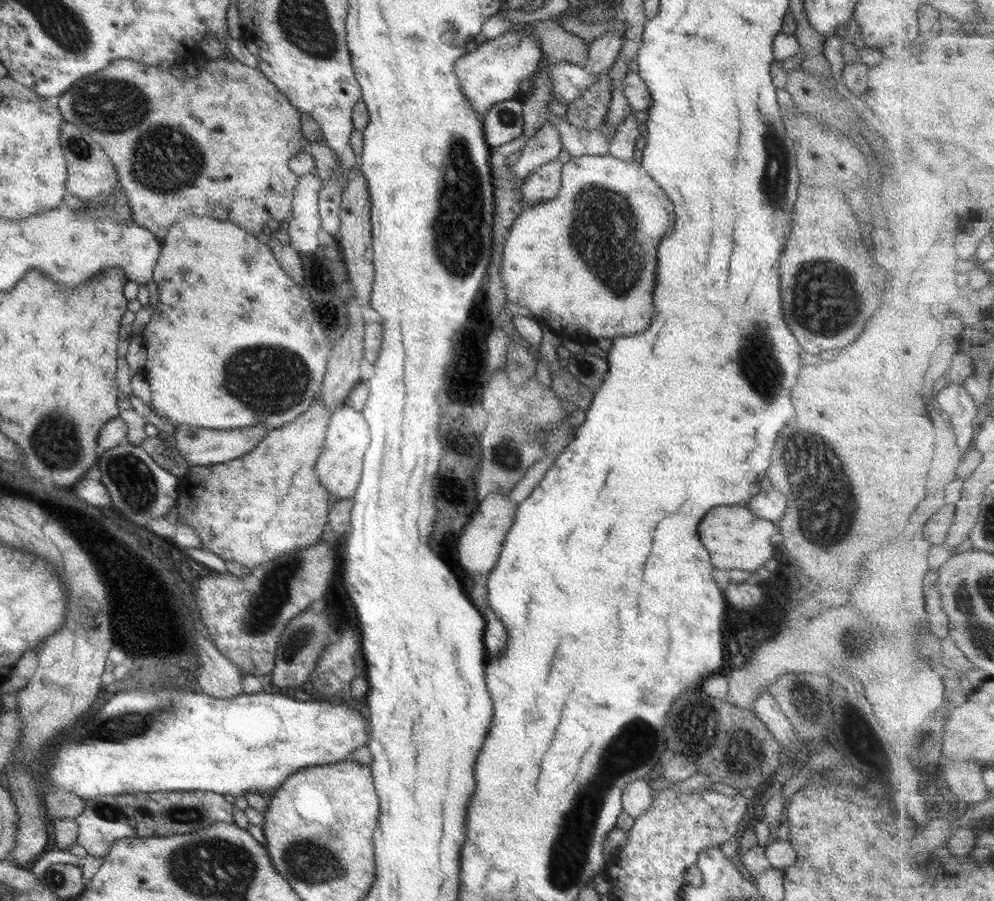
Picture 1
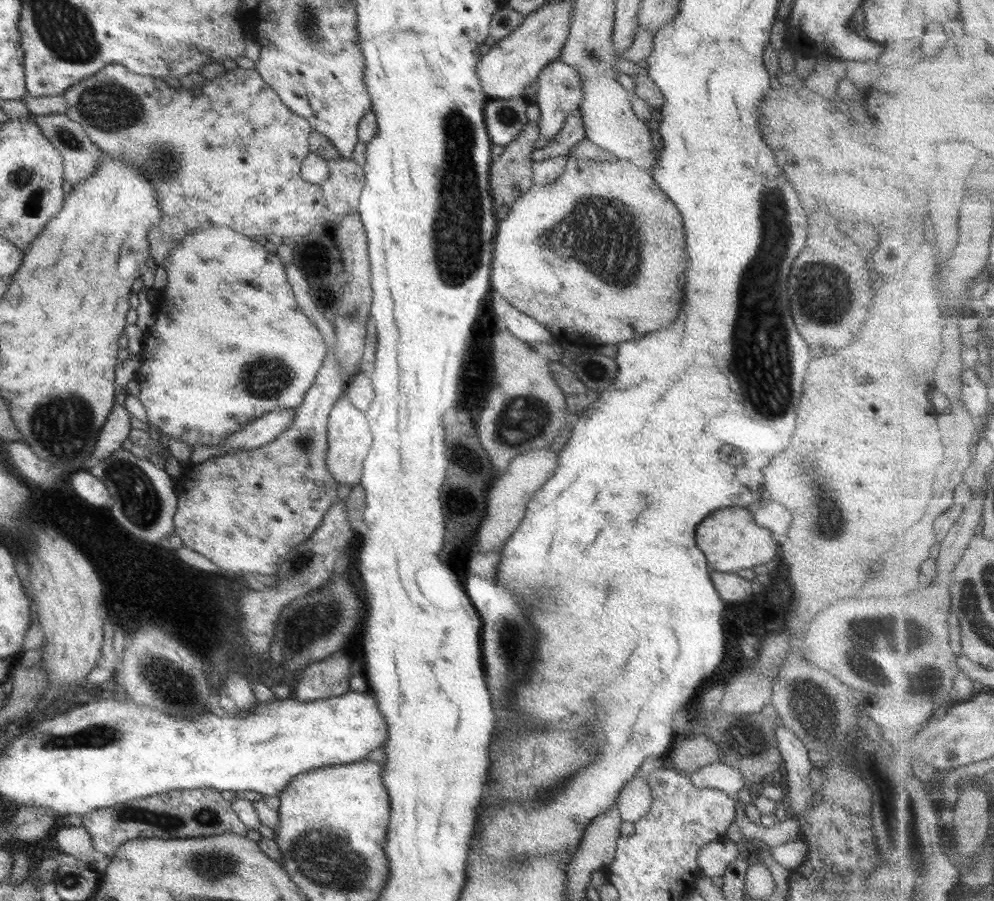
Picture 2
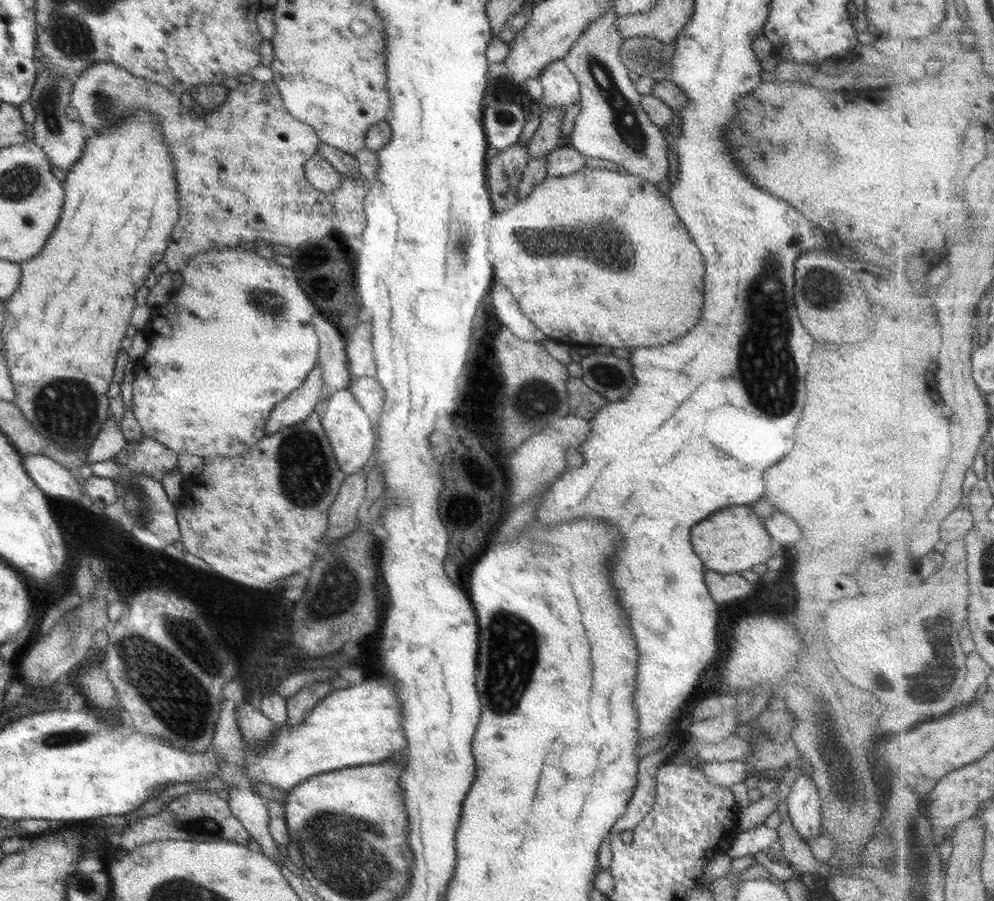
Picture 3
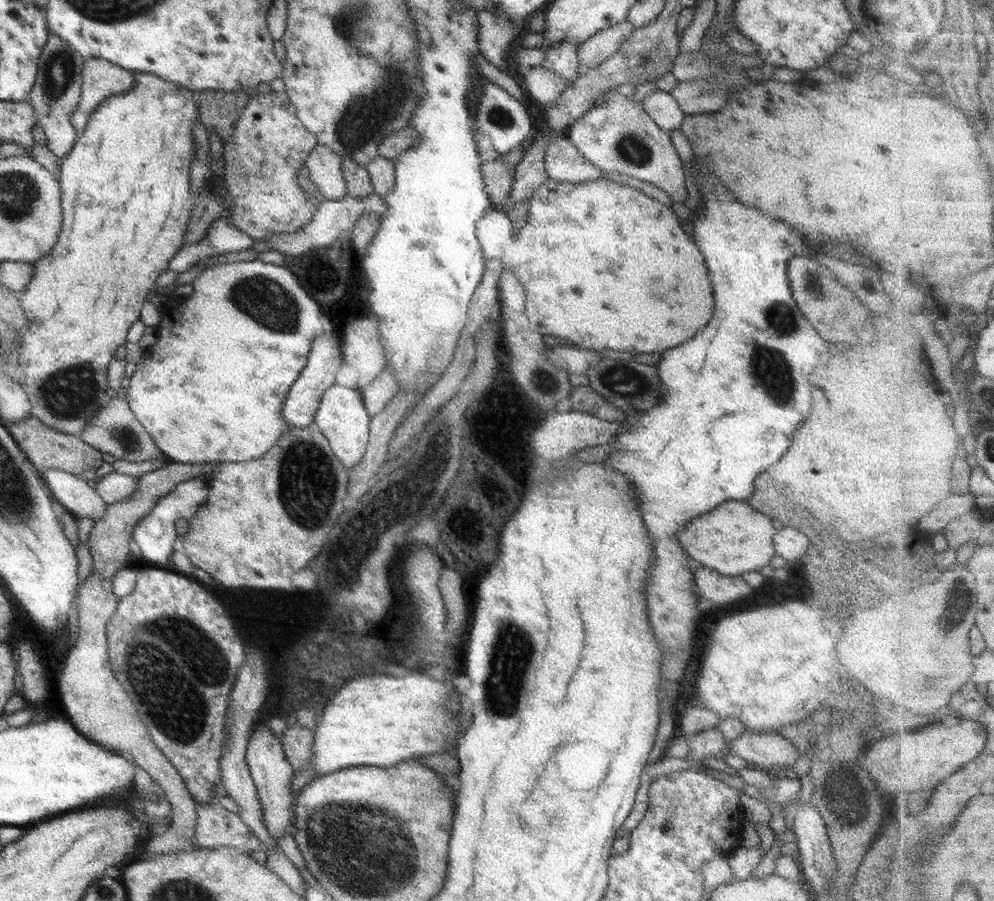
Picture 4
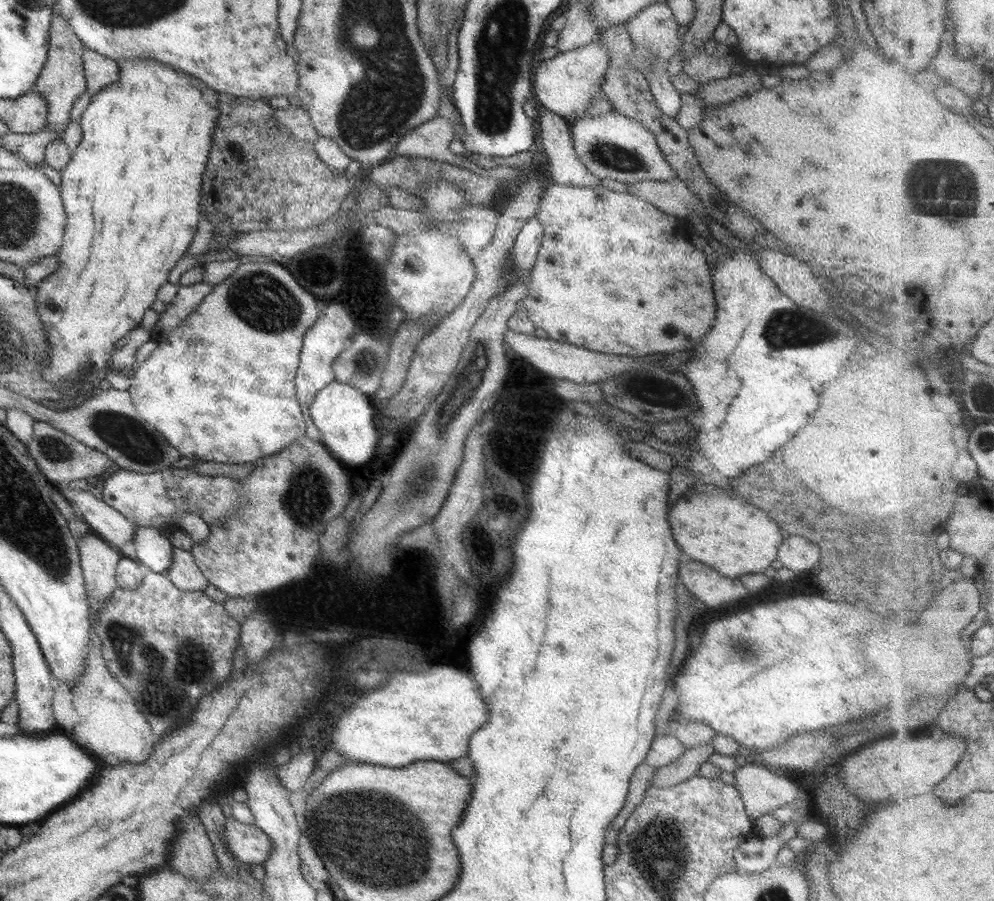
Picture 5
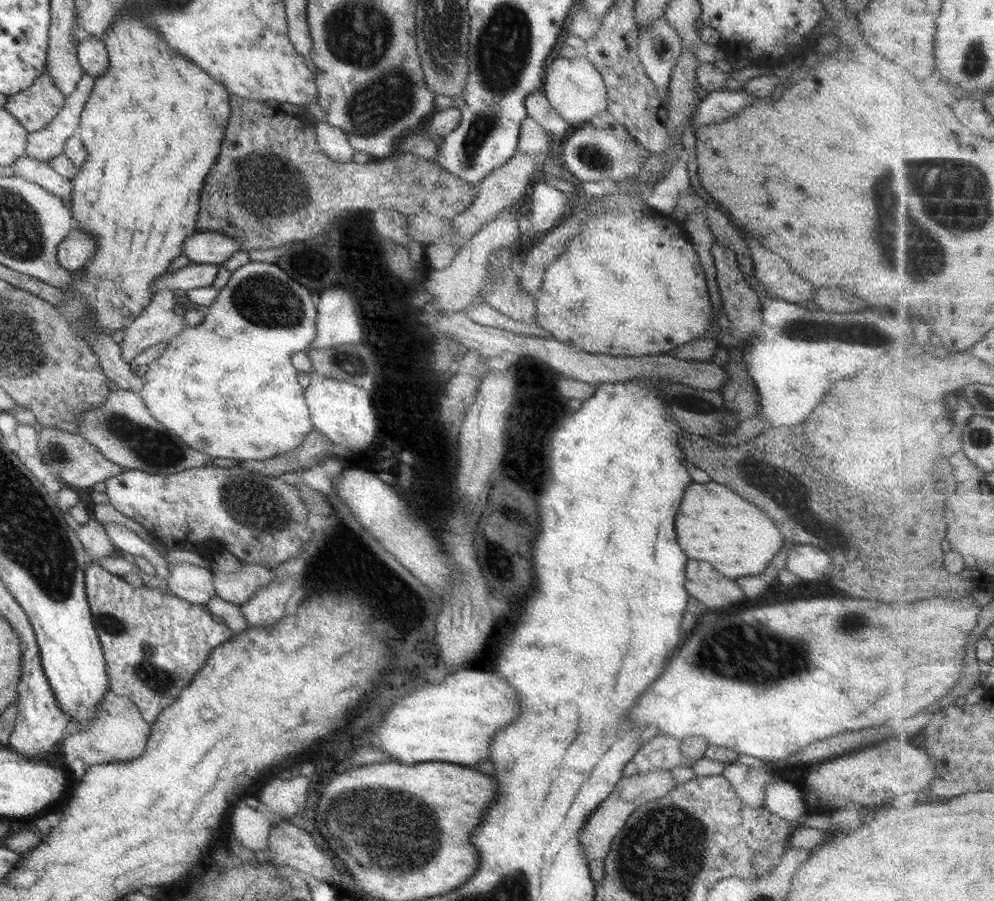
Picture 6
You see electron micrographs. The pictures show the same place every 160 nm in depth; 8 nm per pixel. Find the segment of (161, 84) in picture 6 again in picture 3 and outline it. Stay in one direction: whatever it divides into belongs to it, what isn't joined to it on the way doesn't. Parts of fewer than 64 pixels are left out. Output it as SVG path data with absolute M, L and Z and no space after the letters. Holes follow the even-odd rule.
M133 112L127 118L115 126L109 126L101 132L89 134L85 140L83 154L69 168L63 180L63 204L59 220L55 228L47 237L45 245L39 251L39 255L33 259L19 263L20 279L16 291L4 301L6 306L6 320L2 326L2 341L4 357L10 381L15 389L13 404L23 413L30 425L41 436L52 440L65 449L87 450L97 433L108 421L108 399L106 390L113 376L113 366L117 358L117 348L120 348L121 340L125 338L125 330L129 326L129 314L135 308L135 292L145 282L145 278L151 274L153 266L163 259L163 251L167 247L168 236L178 221L178 196L175 188L175 171L171 154L167 152L167 146L161 140L159 126L149 118L145 112Z

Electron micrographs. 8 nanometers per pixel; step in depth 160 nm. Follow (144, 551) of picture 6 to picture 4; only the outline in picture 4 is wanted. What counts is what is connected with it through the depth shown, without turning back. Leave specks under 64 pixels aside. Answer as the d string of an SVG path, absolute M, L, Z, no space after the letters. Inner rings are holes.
M48 468L40 473L52 498L57 504L63 504L69 512L79 517L99 520L105 512L106 502L77 476L67 474L59 469Z

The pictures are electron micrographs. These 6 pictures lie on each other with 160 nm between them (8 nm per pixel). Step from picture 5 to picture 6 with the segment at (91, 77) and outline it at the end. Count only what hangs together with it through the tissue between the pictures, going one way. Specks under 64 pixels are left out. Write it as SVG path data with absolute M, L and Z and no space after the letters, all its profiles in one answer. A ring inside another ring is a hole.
M83 35L77 42L76 59L81 71L96 79L108 65L108 54L106 53L103 41Z

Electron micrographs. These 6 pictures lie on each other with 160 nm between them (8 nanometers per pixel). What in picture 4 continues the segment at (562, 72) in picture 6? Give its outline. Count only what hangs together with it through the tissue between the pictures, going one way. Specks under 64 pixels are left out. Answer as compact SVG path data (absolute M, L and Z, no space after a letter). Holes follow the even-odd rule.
M626 20L618 22L593 34L576 46L578 70L582 74L587 68L602 63L621 46L633 31L632 24ZM543 66L531 68L523 76L526 94L546 107L551 106L569 85L563 77Z

